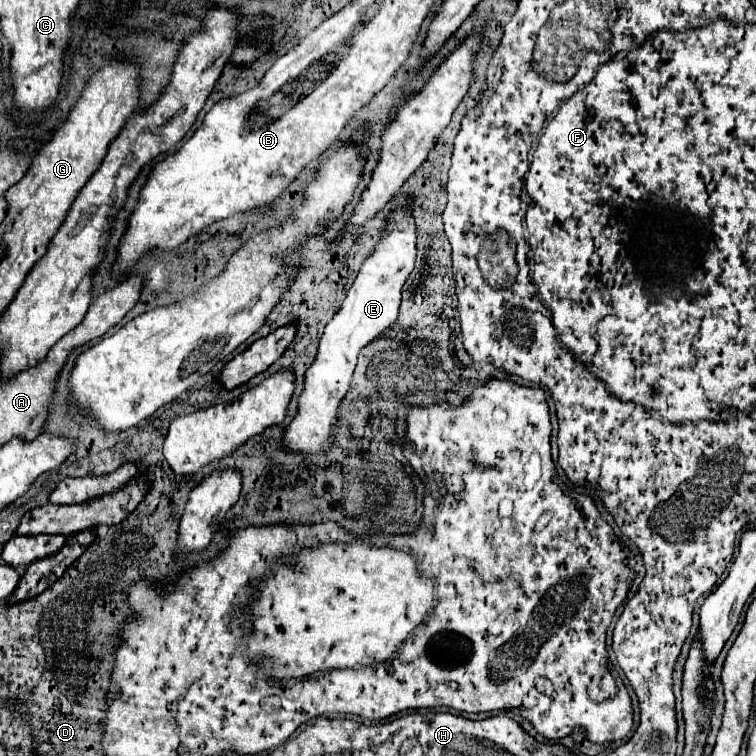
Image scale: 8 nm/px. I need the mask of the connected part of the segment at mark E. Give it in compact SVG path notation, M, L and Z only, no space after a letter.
M408 205L392 211L388 217L388 233L382 235L380 243L372 255L364 261L354 285L348 289L348 295L340 311L326 325L324 335L318 345L318 355L308 367L304 377L304 389L298 397L298 413L292 423L282 433L282 449L292 453L320 453L330 443L332 425L342 399L346 397L356 367L356 359L362 347L382 337L396 319L400 309L400 291L408 275L414 269L416 259L416 225L408 213Z

